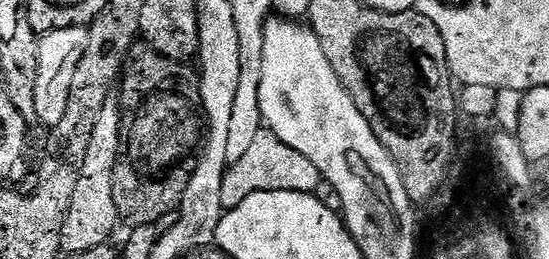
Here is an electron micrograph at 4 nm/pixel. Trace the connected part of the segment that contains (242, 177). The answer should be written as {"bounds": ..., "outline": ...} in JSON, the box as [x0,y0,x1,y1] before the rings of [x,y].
{"bounds":[223,131,322,211],"outline":[[[263,131],[255,135],[251,147],[237,161],[232,162],[225,171],[223,179],[223,210],[228,211],[239,207],[247,195],[255,195],[259,191],[295,191],[296,193],[311,193],[319,187],[322,181],[319,167],[307,159],[295,147],[287,147],[283,139],[275,134]]]}

